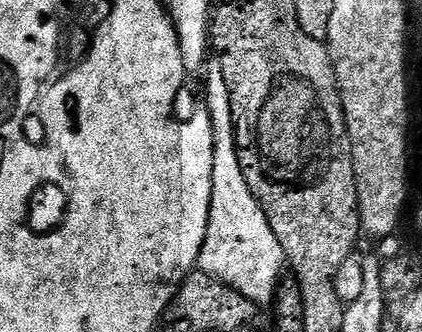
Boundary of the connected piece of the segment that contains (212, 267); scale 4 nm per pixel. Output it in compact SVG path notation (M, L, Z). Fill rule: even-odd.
M221 65L212 66L205 71L206 110L210 113L208 129L214 135L212 200L208 232L198 257L198 266L201 273L211 274L225 286L231 286L241 298L246 298L259 308L265 308L273 303L274 295L278 293L278 284L288 266L286 253L276 232L272 232L272 224L268 224L268 216L260 208L256 196L252 196L248 180L244 180L238 159L236 123L228 84L224 80Z

